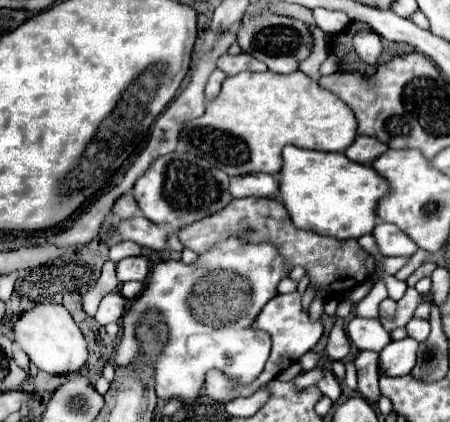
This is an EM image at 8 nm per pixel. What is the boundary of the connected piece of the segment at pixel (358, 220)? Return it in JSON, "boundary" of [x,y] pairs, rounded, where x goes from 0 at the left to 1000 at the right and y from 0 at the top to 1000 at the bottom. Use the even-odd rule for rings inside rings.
{"boundary":[[[633,346],[620,460],[611,469],[638,488],[660,540],[771,569],[829,550],[838,483],[864,455],[864,431],[838,403],[776,379],[762,360],[704,360]]]}

